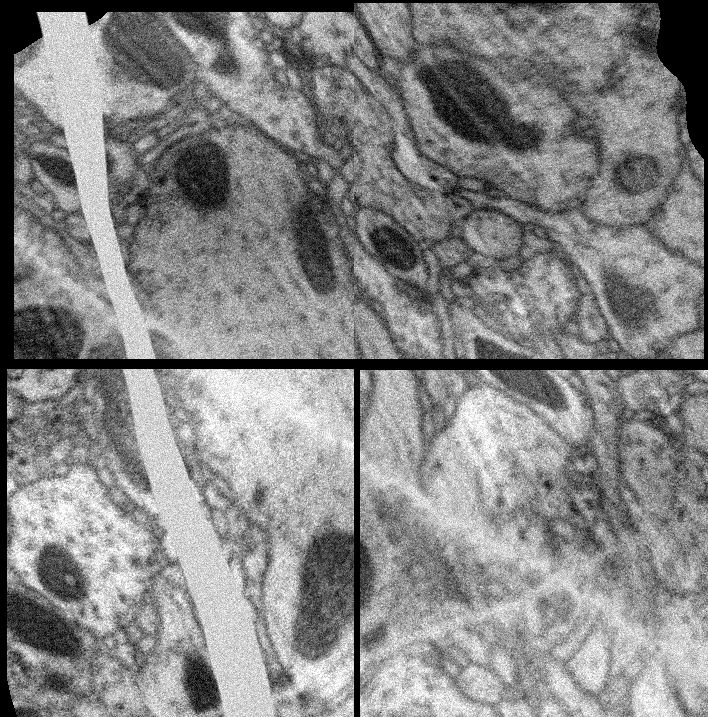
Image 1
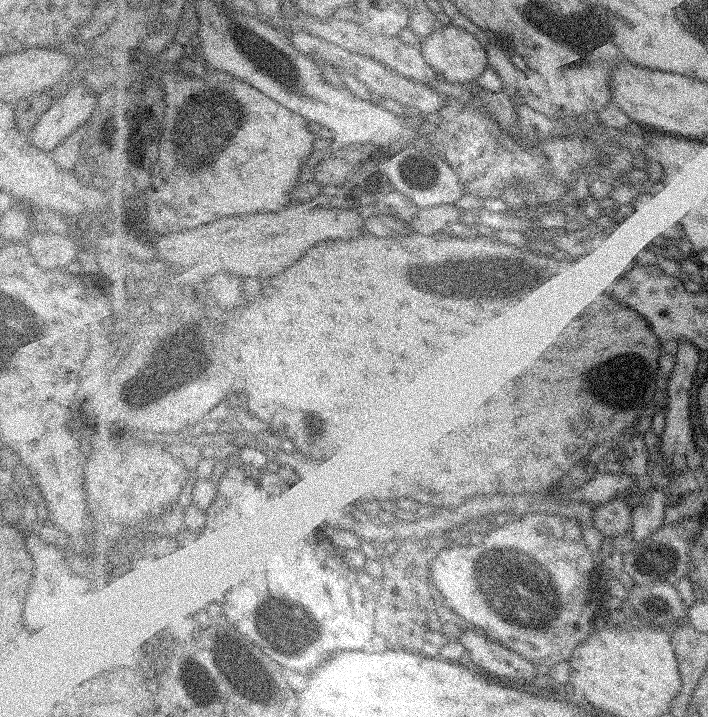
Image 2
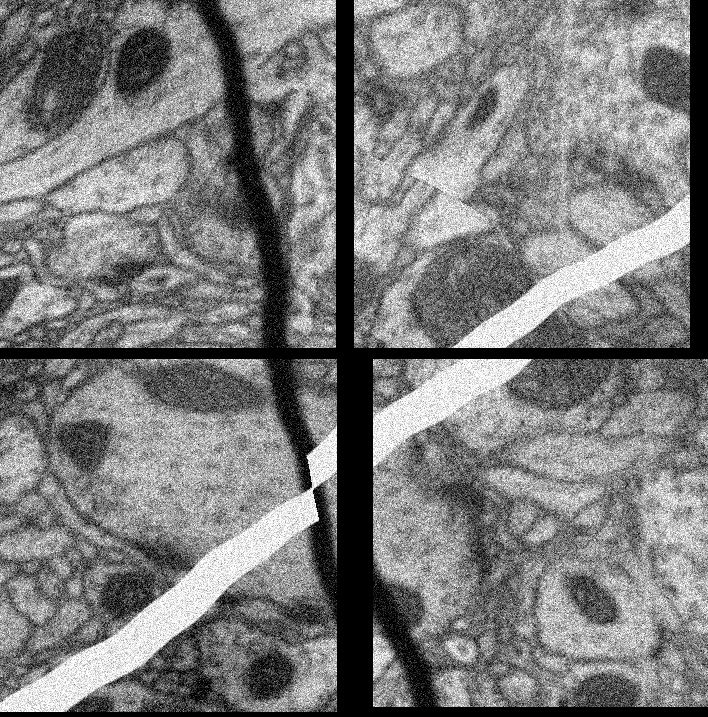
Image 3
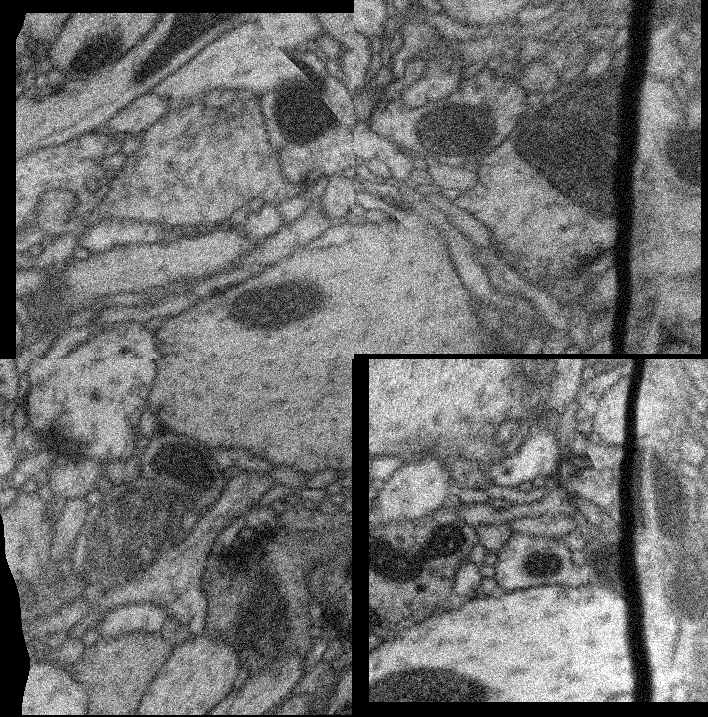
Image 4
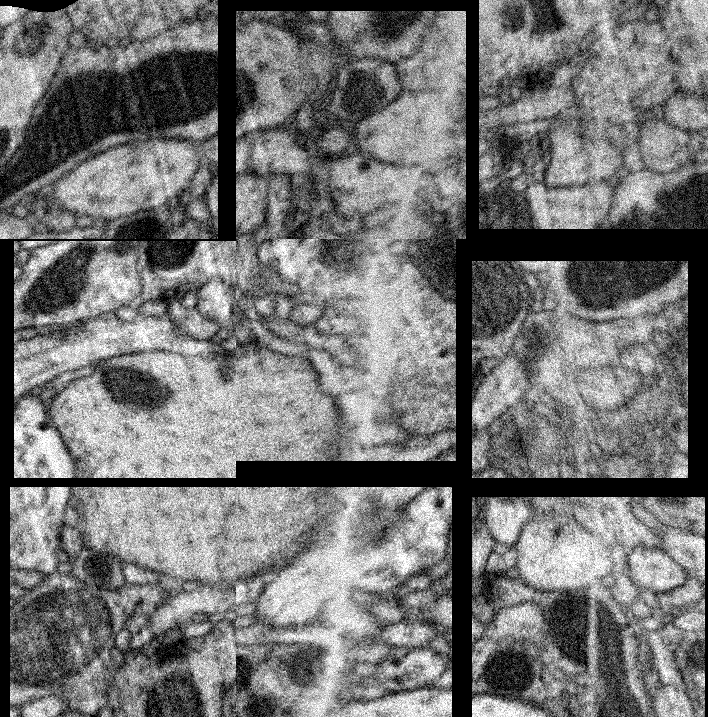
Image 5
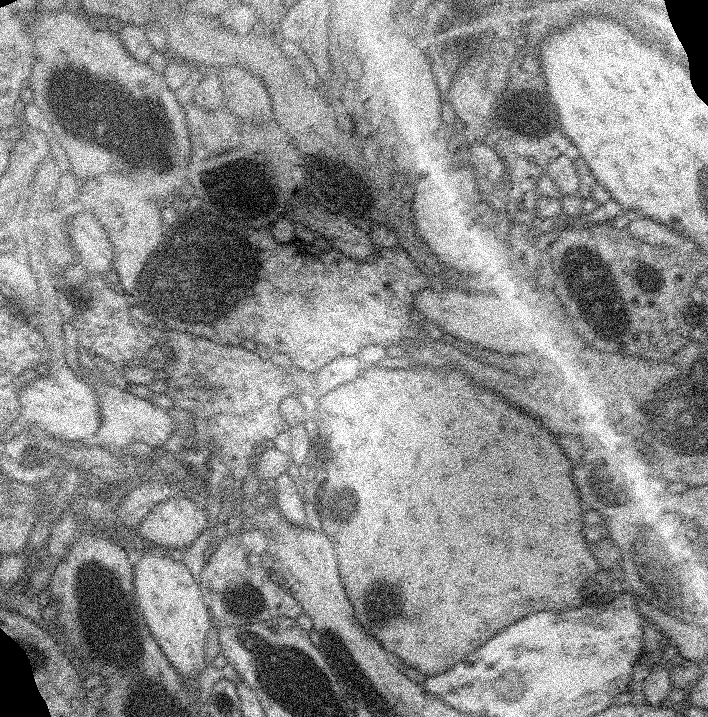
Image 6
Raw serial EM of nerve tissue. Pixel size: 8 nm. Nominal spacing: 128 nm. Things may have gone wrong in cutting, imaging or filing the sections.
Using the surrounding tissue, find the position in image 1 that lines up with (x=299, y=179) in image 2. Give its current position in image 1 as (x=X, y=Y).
(x=438, y=402)

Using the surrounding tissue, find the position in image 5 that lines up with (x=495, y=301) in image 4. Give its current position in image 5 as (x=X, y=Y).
(x=392, y=402)

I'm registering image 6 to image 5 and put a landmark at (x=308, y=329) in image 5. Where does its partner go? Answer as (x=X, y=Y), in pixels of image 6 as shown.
(x=298, y=400)

